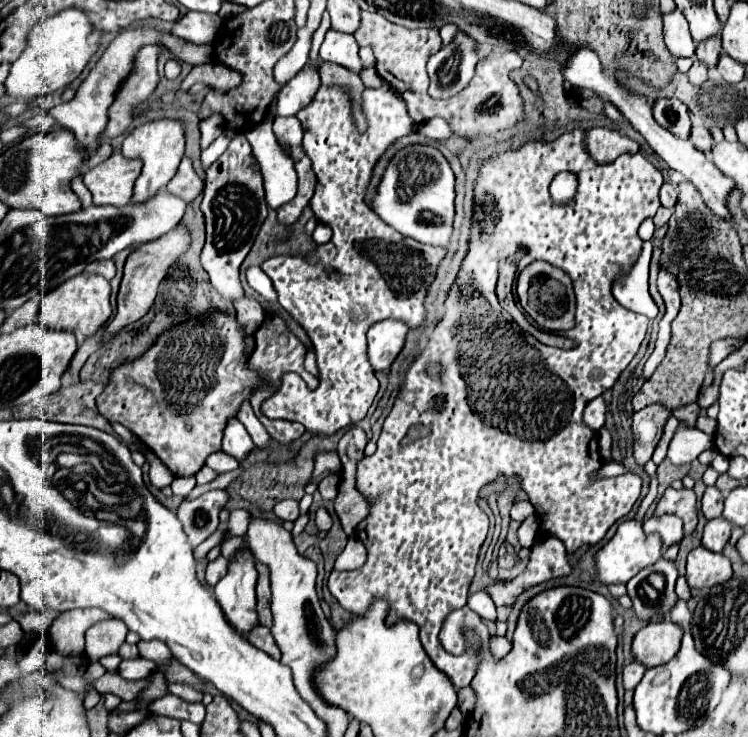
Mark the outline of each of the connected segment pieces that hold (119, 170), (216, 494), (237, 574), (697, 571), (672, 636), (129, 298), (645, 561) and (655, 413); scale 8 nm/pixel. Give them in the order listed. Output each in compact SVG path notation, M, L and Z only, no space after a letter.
M120 151L94 169L84 173L84 185L92 193L94 205L126 205L132 197L132 187L140 175L140 159L124 159Z
M212 489L192 501L182 501L178 519L190 537L190 545L200 545L218 527L218 513L226 507L230 495L224 489Z
M244 539L244 547L238 553L232 555L232 559L228 561L226 577L214 589L214 595L220 601L220 607L224 607L226 617L230 617L228 621L242 635L246 635L252 627L258 625L258 621L256 621L256 591L254 591L256 589L256 581L258 581L256 557L254 557L254 553L250 551L250 547L246 545L246 539Z
M696 547L688 553L688 565L686 565L685 578L692 589L704 589L704 587L714 587L724 583L722 581L732 579L732 567L730 559L722 553L708 551L706 547Z
M672 621L648 623L640 629L632 639L632 655L638 663L650 667L658 667L668 663L680 649L682 629Z
M178 223L170 233L162 235L162 237L158 237L158 239L154 239L154 241L148 241L148 243L138 245L138 247L128 255L126 265L124 265L124 277L122 277L120 291L118 291L116 315L114 315L114 319L108 323L108 329L106 329L108 333L116 335L124 325L138 321L138 319L152 307L162 279L166 277L168 269L170 269L174 263L178 263L178 259L188 251L190 241L192 241L190 229L188 229L184 223Z
M624 521L618 525L616 535L594 555L596 577L604 583L628 583L642 569L654 565L662 557L662 541L656 535L644 535L640 521Z
M648 405L642 411L634 413L632 435L634 435L634 459L638 465L650 461L658 439L662 437L664 423L670 411L662 405Z

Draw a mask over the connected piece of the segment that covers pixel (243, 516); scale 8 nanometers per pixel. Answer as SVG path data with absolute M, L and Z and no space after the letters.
M234 509L230 513L230 521L228 521L228 527L226 527L228 537L230 535L246 535L246 529L248 529L250 521L252 521L250 511L246 511L246 509Z

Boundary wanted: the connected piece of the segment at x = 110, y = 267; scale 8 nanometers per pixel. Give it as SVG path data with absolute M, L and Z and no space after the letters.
M110 259L110 261L94 261L92 265L88 265L86 269L84 269L84 273L88 275L88 273L92 273L92 275L100 275L100 277L104 277L104 279L112 279L114 277L114 273L116 273L116 267L114 267L114 261Z

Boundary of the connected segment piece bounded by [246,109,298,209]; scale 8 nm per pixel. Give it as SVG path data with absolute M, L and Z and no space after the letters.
M274 109L268 111L266 119L248 129L246 139L252 145L252 153L256 155L260 163L260 171L264 177L264 191L266 191L266 203L272 209L278 209L294 199L298 177L294 171L294 161L282 155L282 151L276 145L276 137L270 129L270 123L274 119Z

